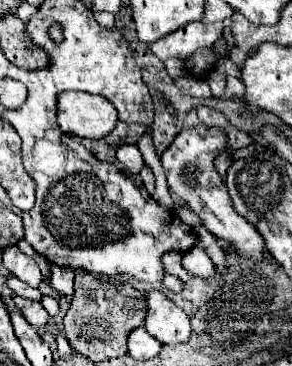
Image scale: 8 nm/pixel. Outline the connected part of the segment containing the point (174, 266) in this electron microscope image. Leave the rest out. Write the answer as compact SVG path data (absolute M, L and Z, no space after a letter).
M166 252L162 256L162 266L164 266L164 272L172 274L172 276L178 276L182 282L188 282L190 280L190 274L186 274L186 270L182 270L182 254L178 252Z

